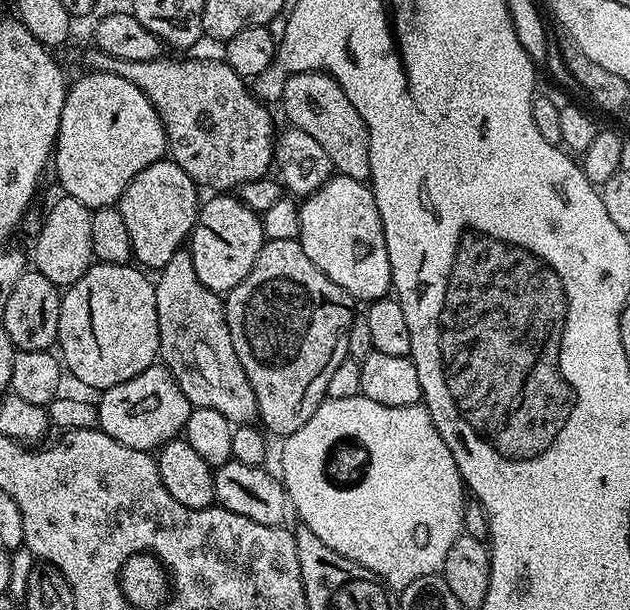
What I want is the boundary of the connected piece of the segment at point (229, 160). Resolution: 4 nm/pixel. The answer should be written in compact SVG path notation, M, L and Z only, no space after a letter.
M93 44L88 45L88 50L83 54L83 70L93 74L116 74L125 80L129 80L133 84L137 84L137 88L141 88L141 92L145 92L145 96L153 104L153 108L157 112L157 116L161 120L161 124L165 128L165 136L167 137L167 148L169 151L170 161L176 162L181 168L185 168L185 172L200 187L208 186L211 192L231 192L238 188L241 184L245 184L249 180L257 180L264 177L272 169L273 159L275 156L275 139L277 137L277 125L271 119L271 114L251 95L248 83L237 72L233 72L233 68L227 66L226 61L218 60L214 62L211 58L167 58L168 56L160 56L153 60L121 60L114 58L108 54L103 54L101 48L97 48Z

